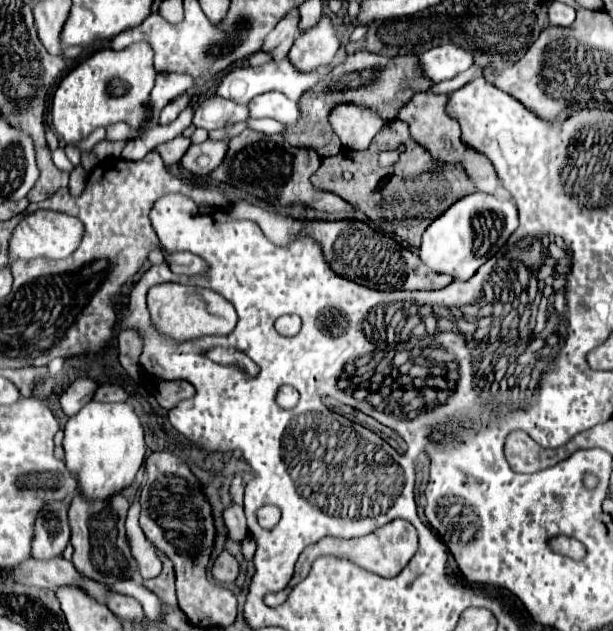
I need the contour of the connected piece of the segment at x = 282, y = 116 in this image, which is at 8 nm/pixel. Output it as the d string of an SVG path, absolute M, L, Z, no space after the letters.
M282 92L260 94L248 106L250 106L250 118L274 118L274 120L284 122L288 126L296 124L298 118L300 118L298 102L290 100Z

